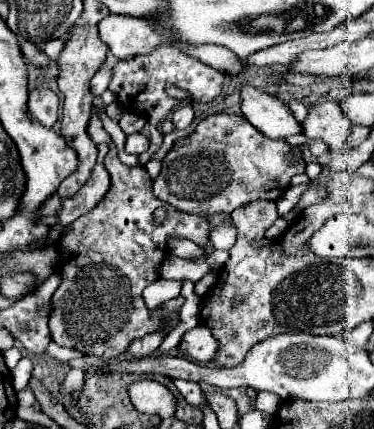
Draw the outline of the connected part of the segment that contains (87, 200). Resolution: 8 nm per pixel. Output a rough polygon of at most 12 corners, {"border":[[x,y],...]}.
{"border":[[98,146],[98,162],[86,186],[64,200],[60,226],[88,214],[110,190],[104,168],[106,146]]}

